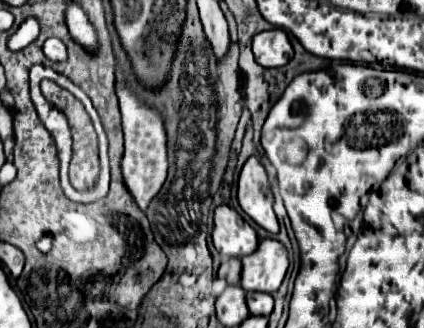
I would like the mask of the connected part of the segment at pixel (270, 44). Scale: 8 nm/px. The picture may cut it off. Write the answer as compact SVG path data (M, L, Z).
M280 28L258 32L252 40L252 50L254 50L256 62L264 68L284 66L294 56L288 34Z

